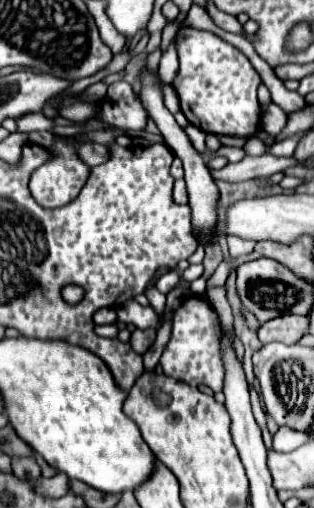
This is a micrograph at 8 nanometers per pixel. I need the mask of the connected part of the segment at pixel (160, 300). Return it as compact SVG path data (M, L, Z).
M160 268L157 271L154 280L151 282L150 287L148 287L148 293L146 293L146 297L148 297L148 301L150 301L150 307L152 307L154 311L156 311L156 315L158 315L158 317L160 317L160 315L164 313L164 305L166 305L166 297L164 297L164 295L162 295L162 293L160 293L160 291L156 289L155 285L158 278L167 271L168 271L167 268Z

